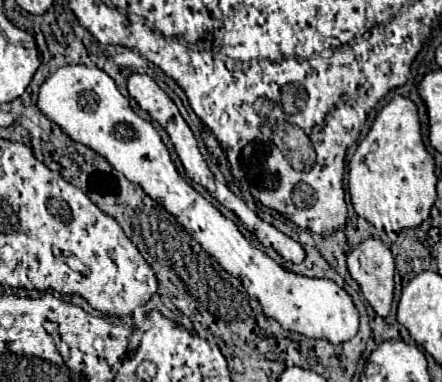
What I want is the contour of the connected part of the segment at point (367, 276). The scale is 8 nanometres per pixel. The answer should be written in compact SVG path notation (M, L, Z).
M370 238L348 254L348 272L380 318L386 318L394 298L394 258L382 240Z

